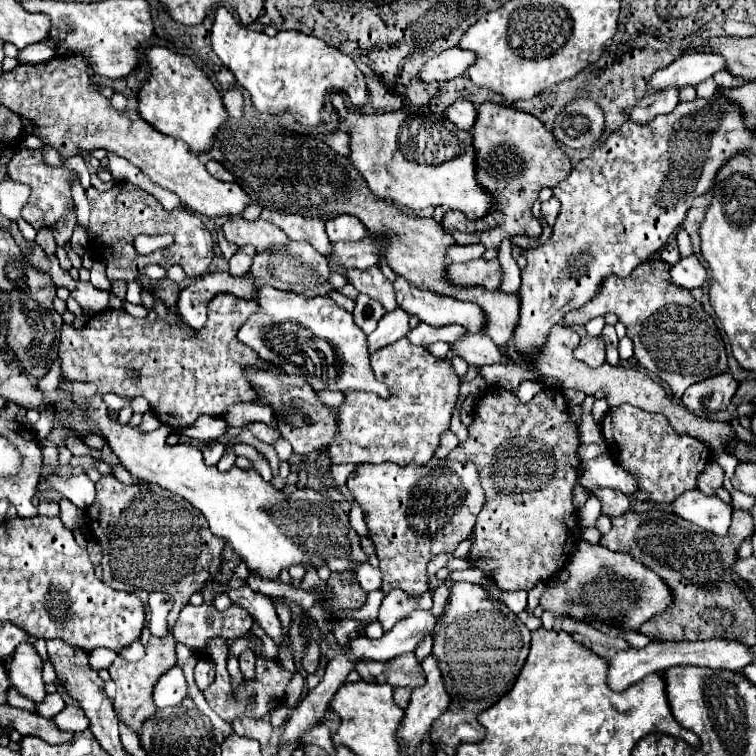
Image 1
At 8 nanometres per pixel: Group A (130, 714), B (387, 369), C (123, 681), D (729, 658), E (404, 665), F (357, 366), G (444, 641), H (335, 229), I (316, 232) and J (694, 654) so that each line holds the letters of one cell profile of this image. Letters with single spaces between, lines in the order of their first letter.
A C
B
D J
E
F
G
H
I

